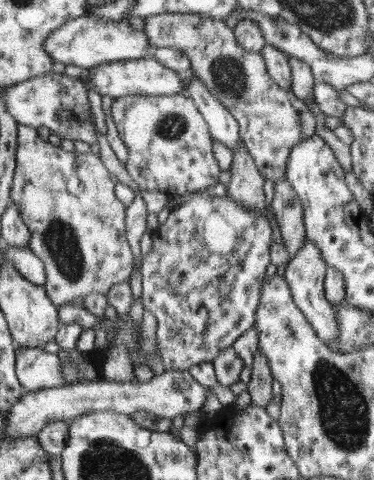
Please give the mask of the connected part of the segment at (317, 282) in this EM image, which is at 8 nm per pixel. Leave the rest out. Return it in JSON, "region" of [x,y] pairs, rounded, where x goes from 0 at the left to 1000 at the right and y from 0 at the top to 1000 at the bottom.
{"region":[[[821,492],[807,506],[807,519],[797,519],[797,527],[773,540],[773,548],[762,556],[759,577],[773,590],[775,606],[781,606],[794,638],[805,642],[807,650],[816,650],[818,665],[834,675],[850,702],[861,706],[861,715],[869,715],[882,727],[898,729],[904,706],[909,706],[909,688],[904,688],[904,671],[893,658],[898,650],[869,617],[869,573],[874,569],[877,556],[861,540],[861,523]]]}

